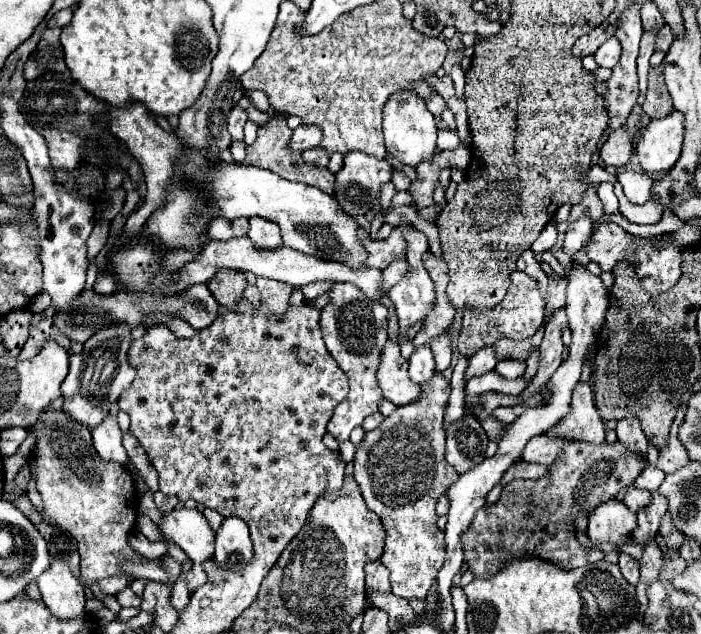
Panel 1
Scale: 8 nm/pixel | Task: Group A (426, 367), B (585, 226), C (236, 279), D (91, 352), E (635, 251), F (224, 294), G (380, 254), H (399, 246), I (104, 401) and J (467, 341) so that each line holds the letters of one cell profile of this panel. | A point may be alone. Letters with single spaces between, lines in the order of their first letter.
A
B
C F
D I
E
G H
J

